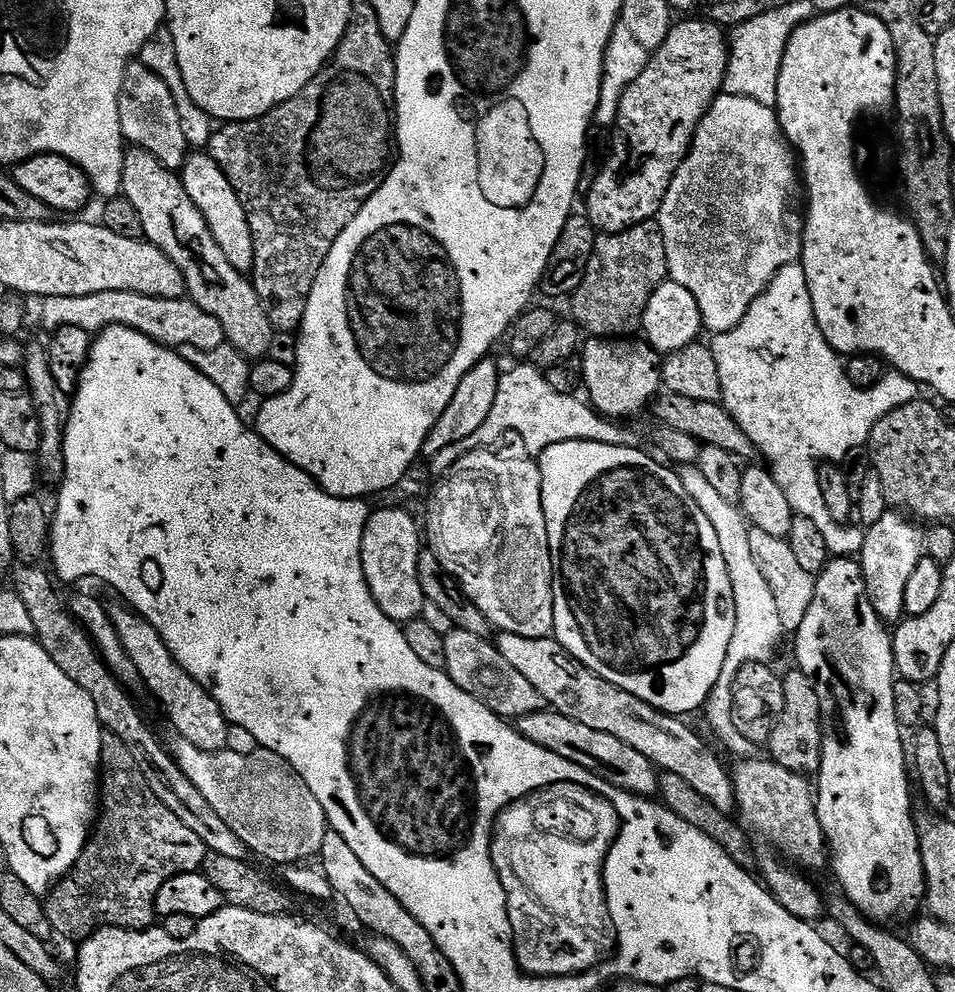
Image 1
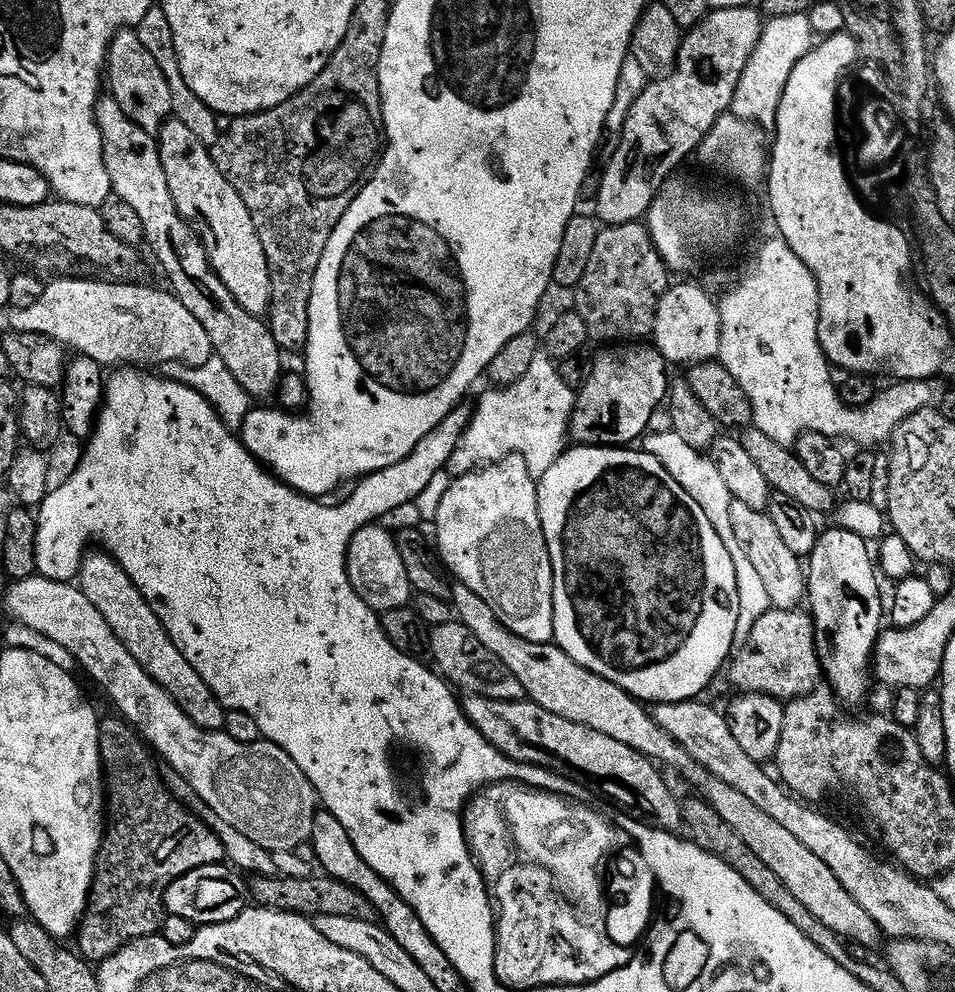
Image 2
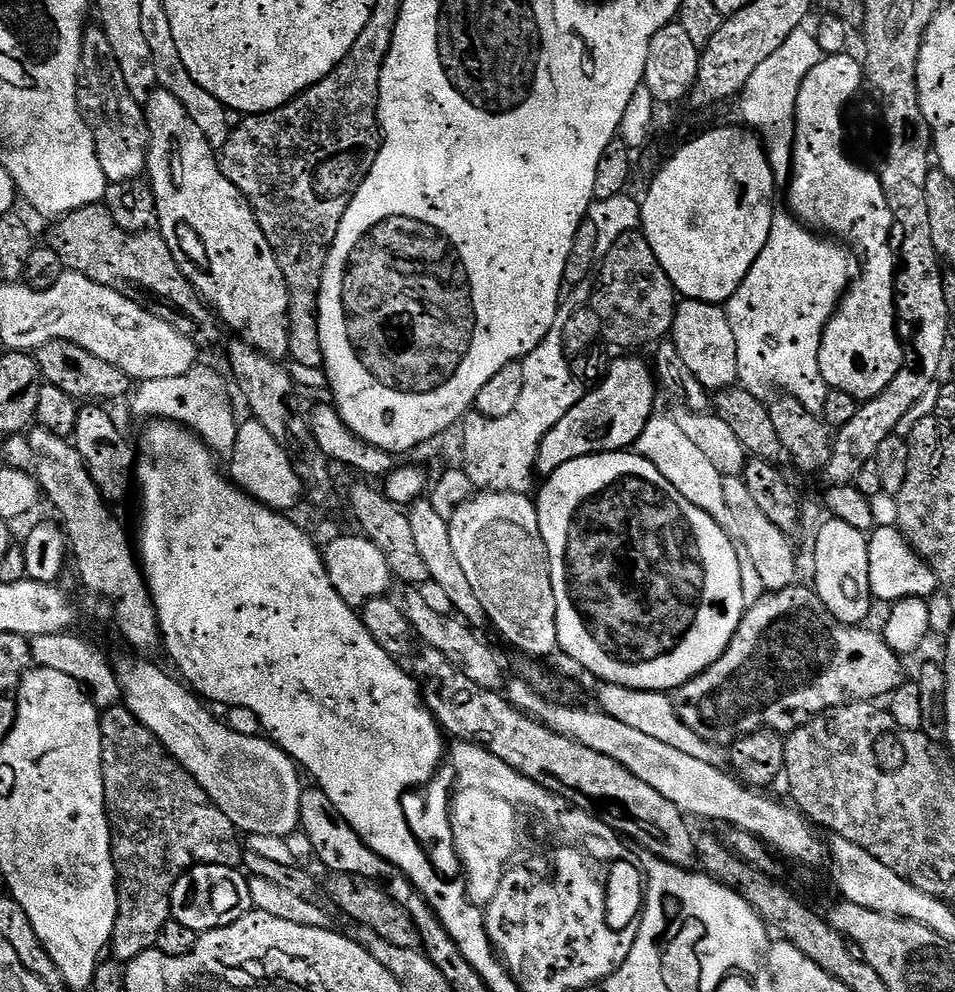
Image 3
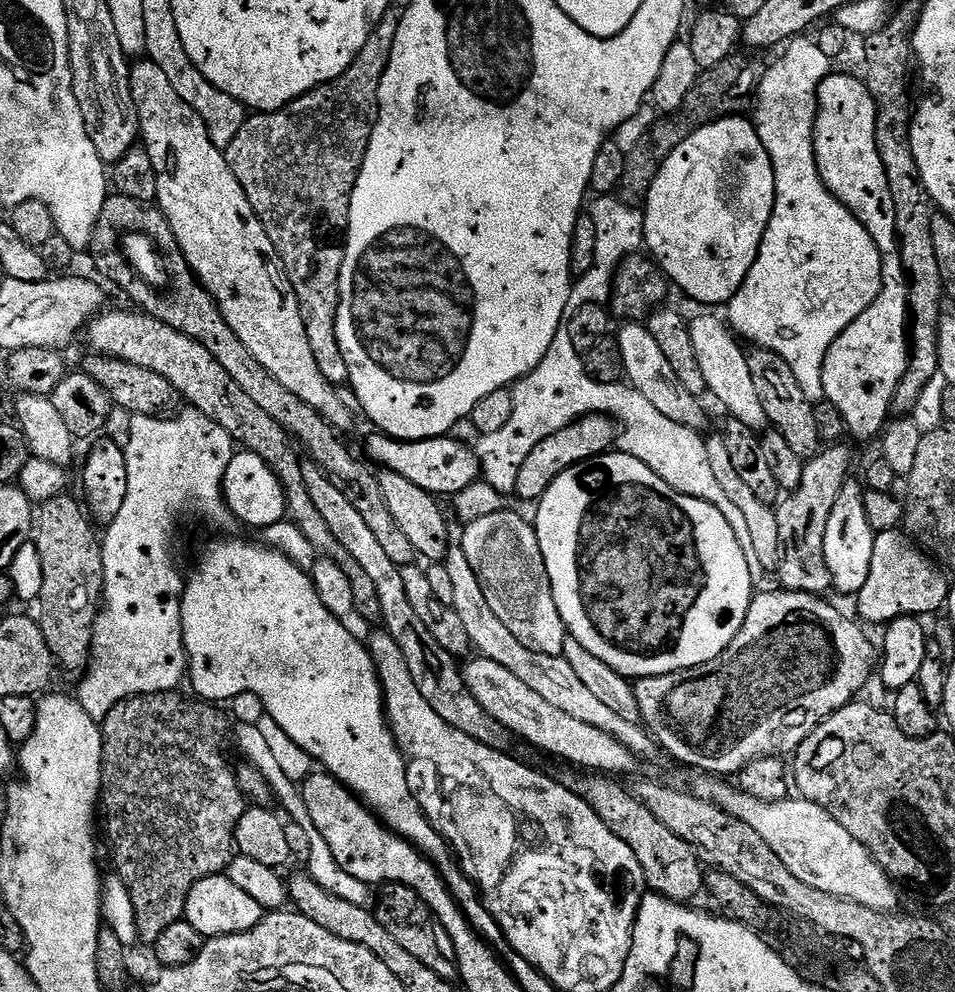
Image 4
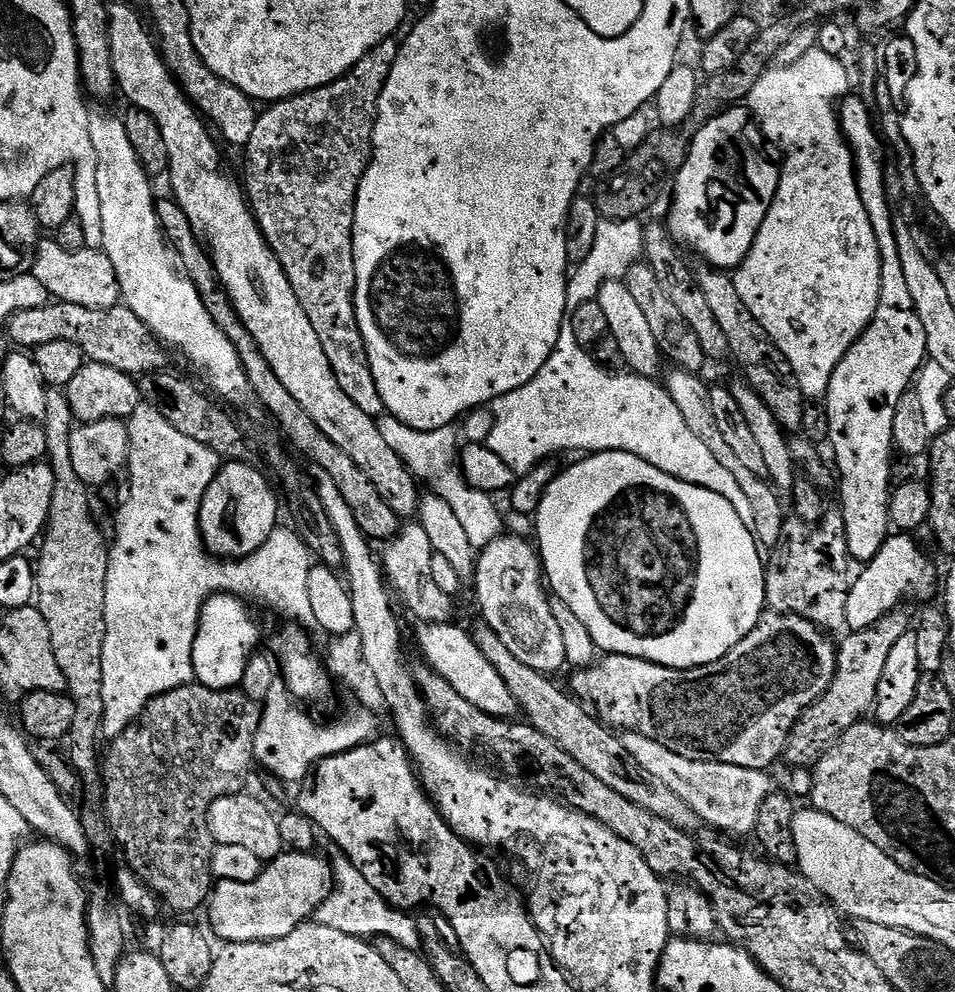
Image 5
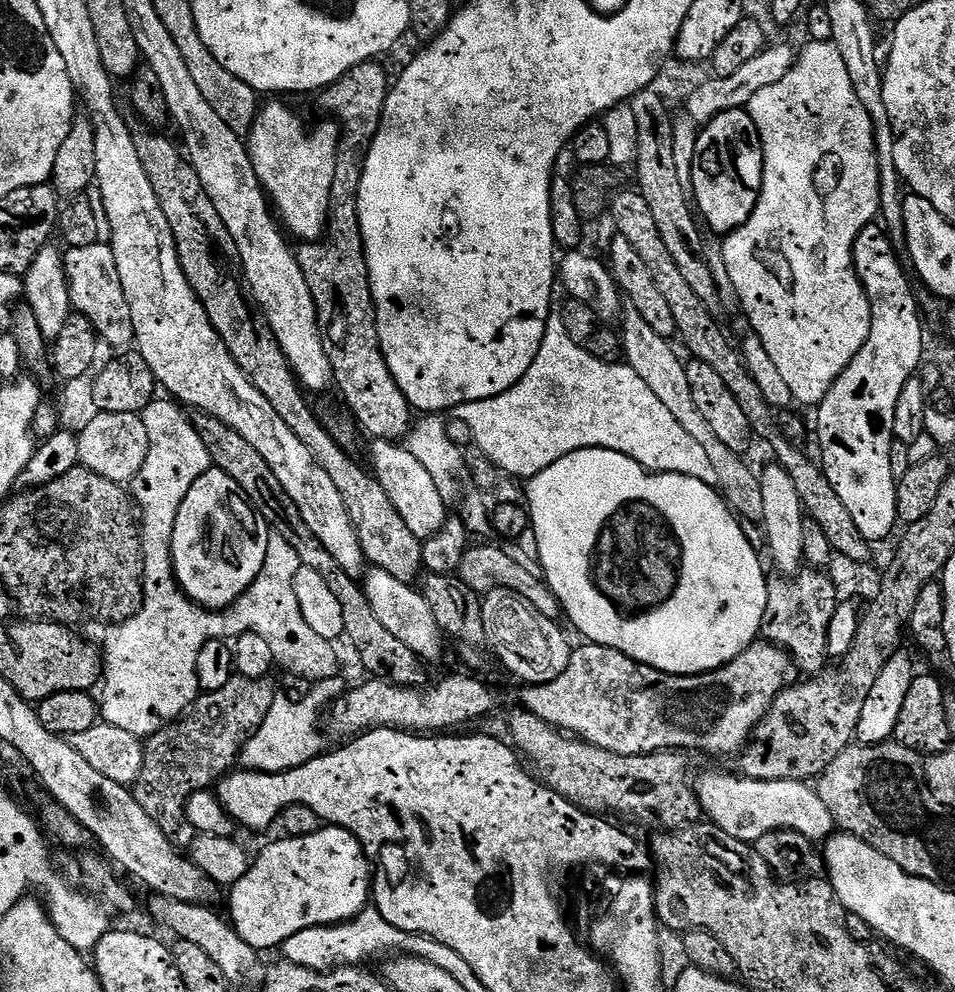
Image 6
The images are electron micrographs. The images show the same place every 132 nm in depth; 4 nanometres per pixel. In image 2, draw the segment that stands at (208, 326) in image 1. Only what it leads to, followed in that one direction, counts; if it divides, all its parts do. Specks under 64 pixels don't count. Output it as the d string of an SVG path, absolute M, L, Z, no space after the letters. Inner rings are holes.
M56 280L47 285L42 299L35 306L11 313L11 331L42 334L54 338L67 346L73 353L89 356L102 366L163 366L170 362L202 366L214 358L210 334L202 327L202 322L182 306L182 302L171 291L159 292L136 282L109 282L100 280Z

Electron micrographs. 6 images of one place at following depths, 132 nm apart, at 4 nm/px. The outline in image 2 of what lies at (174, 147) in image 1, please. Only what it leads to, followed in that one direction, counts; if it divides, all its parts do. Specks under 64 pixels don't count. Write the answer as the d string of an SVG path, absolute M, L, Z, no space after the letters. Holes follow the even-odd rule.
M134 30L119 32L113 38L108 52L106 65L106 80L112 83L111 95L116 97L118 106L142 130L159 134L165 124L173 119L174 98L170 92L170 82L166 82L166 74L162 74L162 66L154 62L154 54L142 46L142 38Z

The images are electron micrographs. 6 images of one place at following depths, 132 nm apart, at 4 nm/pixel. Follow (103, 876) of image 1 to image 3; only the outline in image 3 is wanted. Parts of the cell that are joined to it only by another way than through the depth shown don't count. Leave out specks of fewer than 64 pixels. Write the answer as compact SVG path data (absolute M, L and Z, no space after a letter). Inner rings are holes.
M113 706L103 709L100 733L104 805L108 811L108 824L112 827L112 857L116 863L118 890L118 918L114 922L110 956L113 961L127 962L156 947L162 926L172 919L172 891L183 872L190 871L195 864L240 868L246 848L234 822L222 814L206 790L198 786L194 777L164 749L150 730L146 730L142 722L138 722L129 708Z

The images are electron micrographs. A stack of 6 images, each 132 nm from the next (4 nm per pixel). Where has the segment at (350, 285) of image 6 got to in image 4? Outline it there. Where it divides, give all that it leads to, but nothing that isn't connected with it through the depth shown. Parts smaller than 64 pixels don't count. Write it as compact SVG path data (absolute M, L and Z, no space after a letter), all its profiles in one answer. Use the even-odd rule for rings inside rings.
M389 10L377 22L370 38L366 38L366 46L358 50L354 62L342 75L302 94L277 112L249 115L234 142L230 142L224 152L230 170L234 170L234 178L238 178L238 186L242 186L254 214L262 222L270 242L274 242L274 250L284 263L284 273L294 286L294 294L302 310L302 322L306 322L306 338L310 338L310 350L314 350L318 367L327 380L337 386L348 384L348 367L339 346L336 319L350 202L376 125L376 112L380 109L378 86L382 82L382 74L386 74L386 66L394 50L394 34L398 34L399 25L400 12Z

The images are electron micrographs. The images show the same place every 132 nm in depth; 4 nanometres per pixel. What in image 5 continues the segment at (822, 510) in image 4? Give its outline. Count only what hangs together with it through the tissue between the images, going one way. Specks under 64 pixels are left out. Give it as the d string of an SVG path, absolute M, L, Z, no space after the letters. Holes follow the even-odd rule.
M825 511L819 524L807 524L795 518L785 519L782 534L778 534L778 542L766 560L764 598L767 607L774 612L806 618L828 634L843 629L850 587L848 564L846 526L839 511Z

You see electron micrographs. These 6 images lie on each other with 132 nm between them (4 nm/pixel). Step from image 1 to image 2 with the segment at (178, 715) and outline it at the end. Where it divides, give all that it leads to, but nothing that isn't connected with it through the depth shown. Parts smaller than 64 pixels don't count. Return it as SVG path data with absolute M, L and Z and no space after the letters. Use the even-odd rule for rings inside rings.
M103 550L89 551L83 562L80 563L78 587L86 594L86 598L90 598L92 605L98 606L98 614L102 614L102 618L106 618L106 623L110 626L110 630L114 630L118 642L122 642L122 646L126 646L126 650L130 650L130 654L134 654L138 666L142 666L142 670L146 670L146 674L150 674L150 678L154 678L154 682L158 682L158 686L162 686L162 690L166 690L182 706L183 712L195 725L211 732L223 731L227 709L218 702L216 695L206 686L206 682L202 682L202 674L198 674L198 670L194 670L194 666L190 666L190 662L186 662L186 658L182 658L182 650L178 650L178 646L174 646L170 634L166 634L166 626L162 626L158 614L154 614L154 610L150 610L150 602L146 602L146 598L142 598L138 586L134 586L134 582L130 582L130 574L126 574L126 570L122 570L122 566L113 556L109 556Z

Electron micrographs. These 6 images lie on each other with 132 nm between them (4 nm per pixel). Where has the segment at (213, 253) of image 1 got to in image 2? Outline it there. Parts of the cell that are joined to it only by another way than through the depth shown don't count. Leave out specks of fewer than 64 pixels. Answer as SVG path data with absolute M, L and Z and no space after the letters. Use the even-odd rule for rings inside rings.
M101 95L96 102L96 121L104 143L104 161L110 174L112 191L122 202L127 202L142 222L147 247L152 247L158 263L168 275L171 291L202 322L206 334L210 334L215 359L226 362L226 370L242 385L242 390L253 401L264 402L267 396L275 397L280 386L282 353L274 342L271 328L261 317L250 314L238 306L234 294L226 290L222 278L210 266L210 258L204 249L204 241L197 236L192 225L174 204L170 194L170 182L166 170L162 170L160 145L151 132L142 130L118 106L116 97Z

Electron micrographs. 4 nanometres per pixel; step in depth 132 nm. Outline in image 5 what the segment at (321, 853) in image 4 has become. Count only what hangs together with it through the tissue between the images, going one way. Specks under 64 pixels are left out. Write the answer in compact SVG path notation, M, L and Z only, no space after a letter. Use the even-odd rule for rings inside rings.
M334 846L330 850L328 861L332 868L333 889L316 911L315 923L360 939L370 940L373 939L372 936L376 936L379 939L398 941L403 948L419 951L422 942L417 919L384 900L340 848Z

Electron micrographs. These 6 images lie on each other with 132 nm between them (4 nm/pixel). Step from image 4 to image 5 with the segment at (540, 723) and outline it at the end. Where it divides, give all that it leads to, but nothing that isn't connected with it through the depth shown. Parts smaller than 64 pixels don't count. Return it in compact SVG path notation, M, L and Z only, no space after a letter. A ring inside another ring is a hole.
M452 622L446 624L421 623L419 625L416 640L420 643L420 650L424 654L423 663L429 664L439 676L446 678L446 682L450 682L450 686L454 686L454 690L458 690L458 694L462 694L466 702L478 706L478 710L501 718L515 717L518 709L514 694L510 694L510 686L502 682L502 674L498 674L498 670L490 666L486 654L478 650L471 631L463 632L454 625L455 623Z

